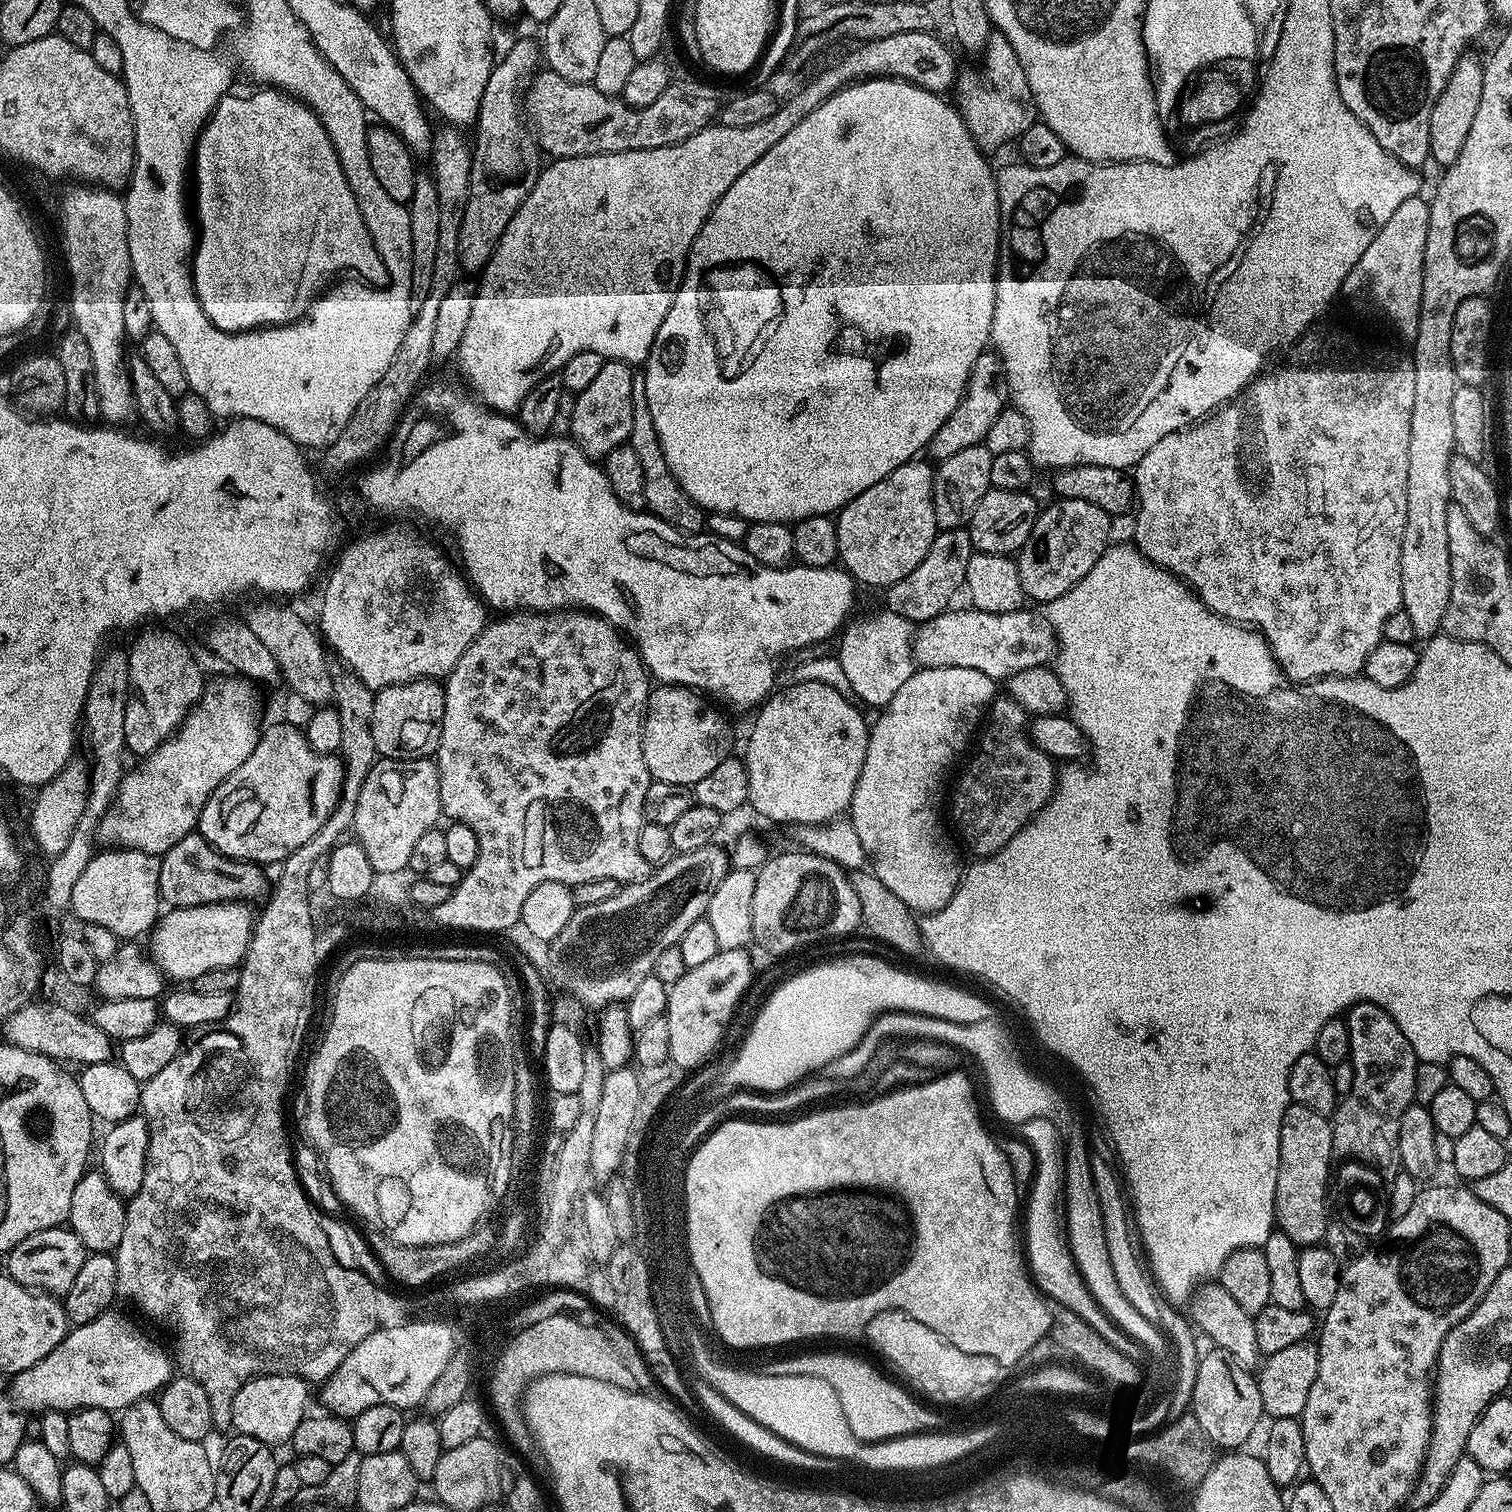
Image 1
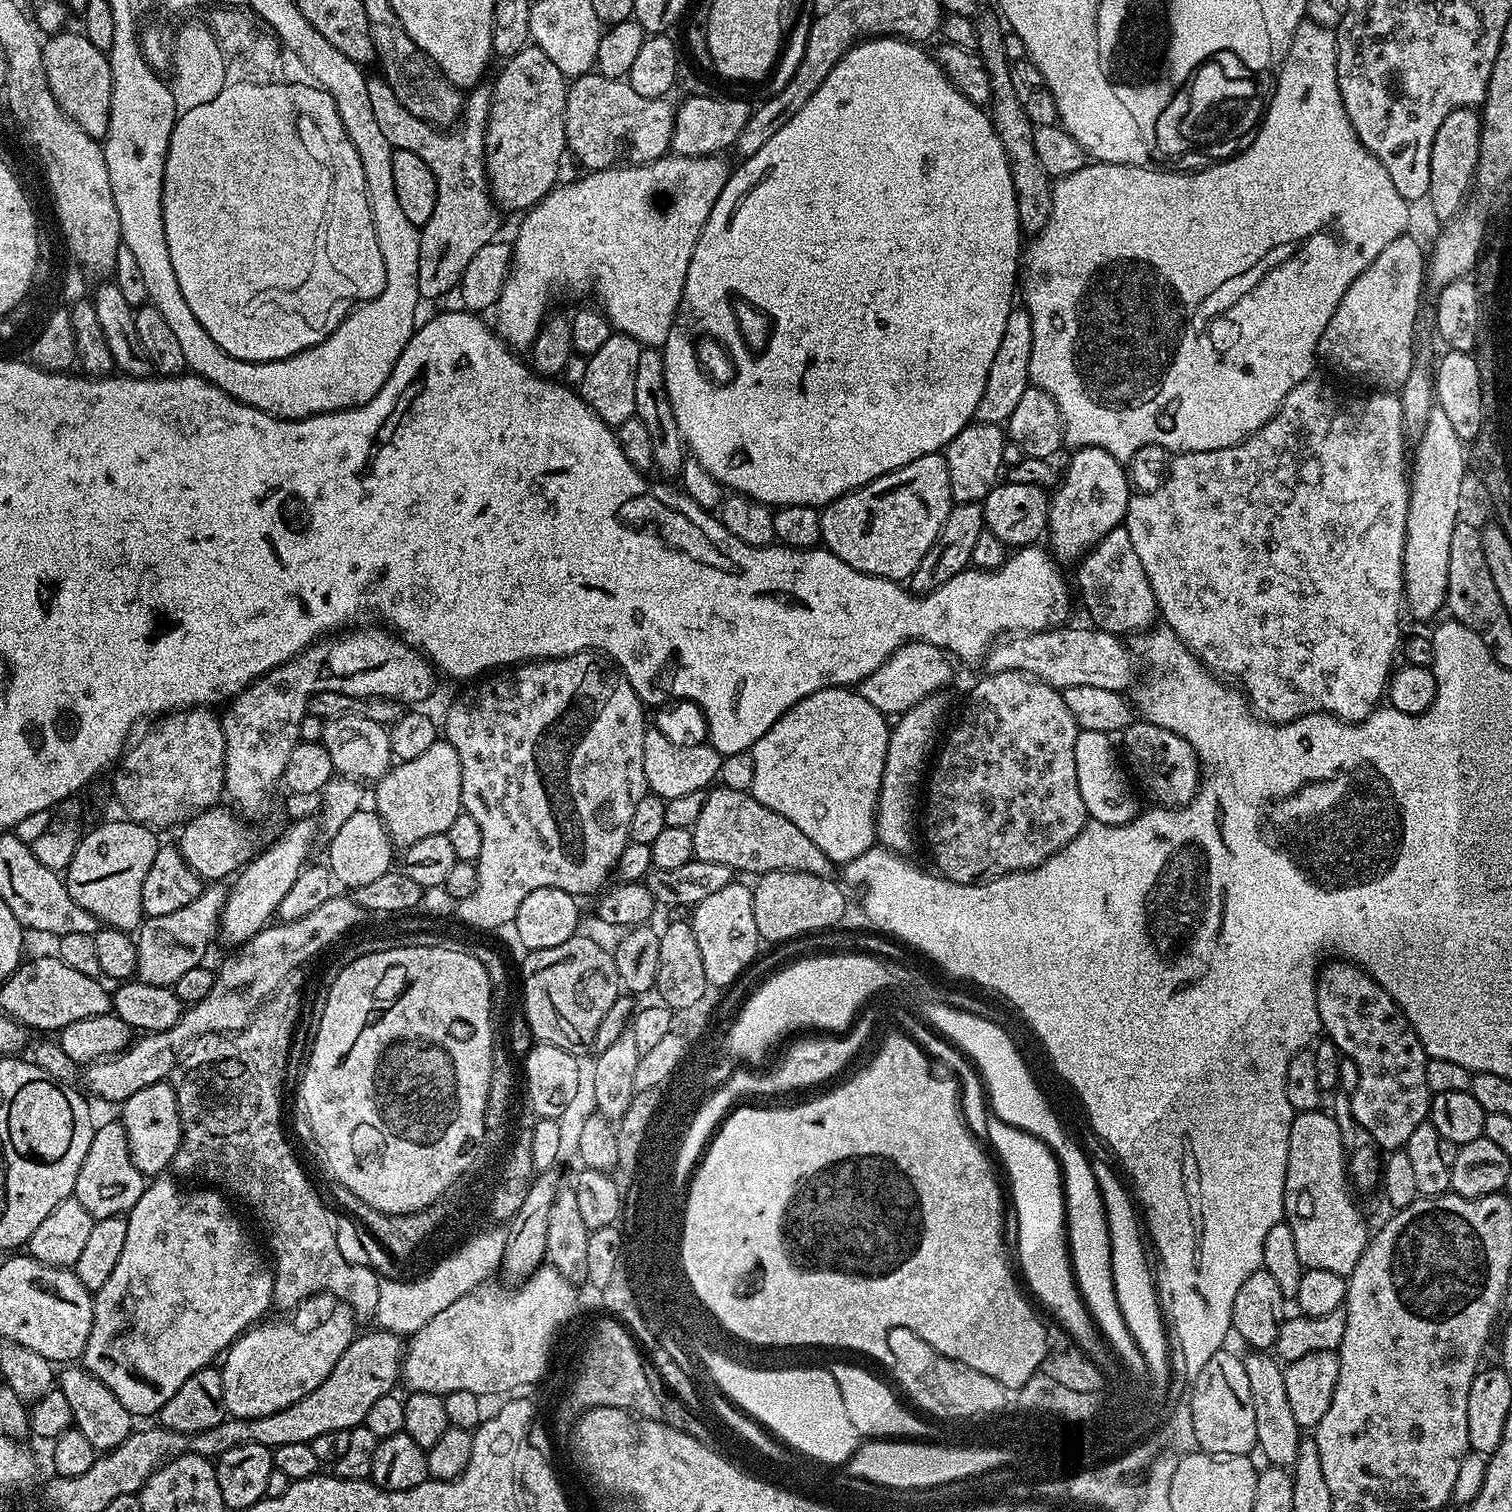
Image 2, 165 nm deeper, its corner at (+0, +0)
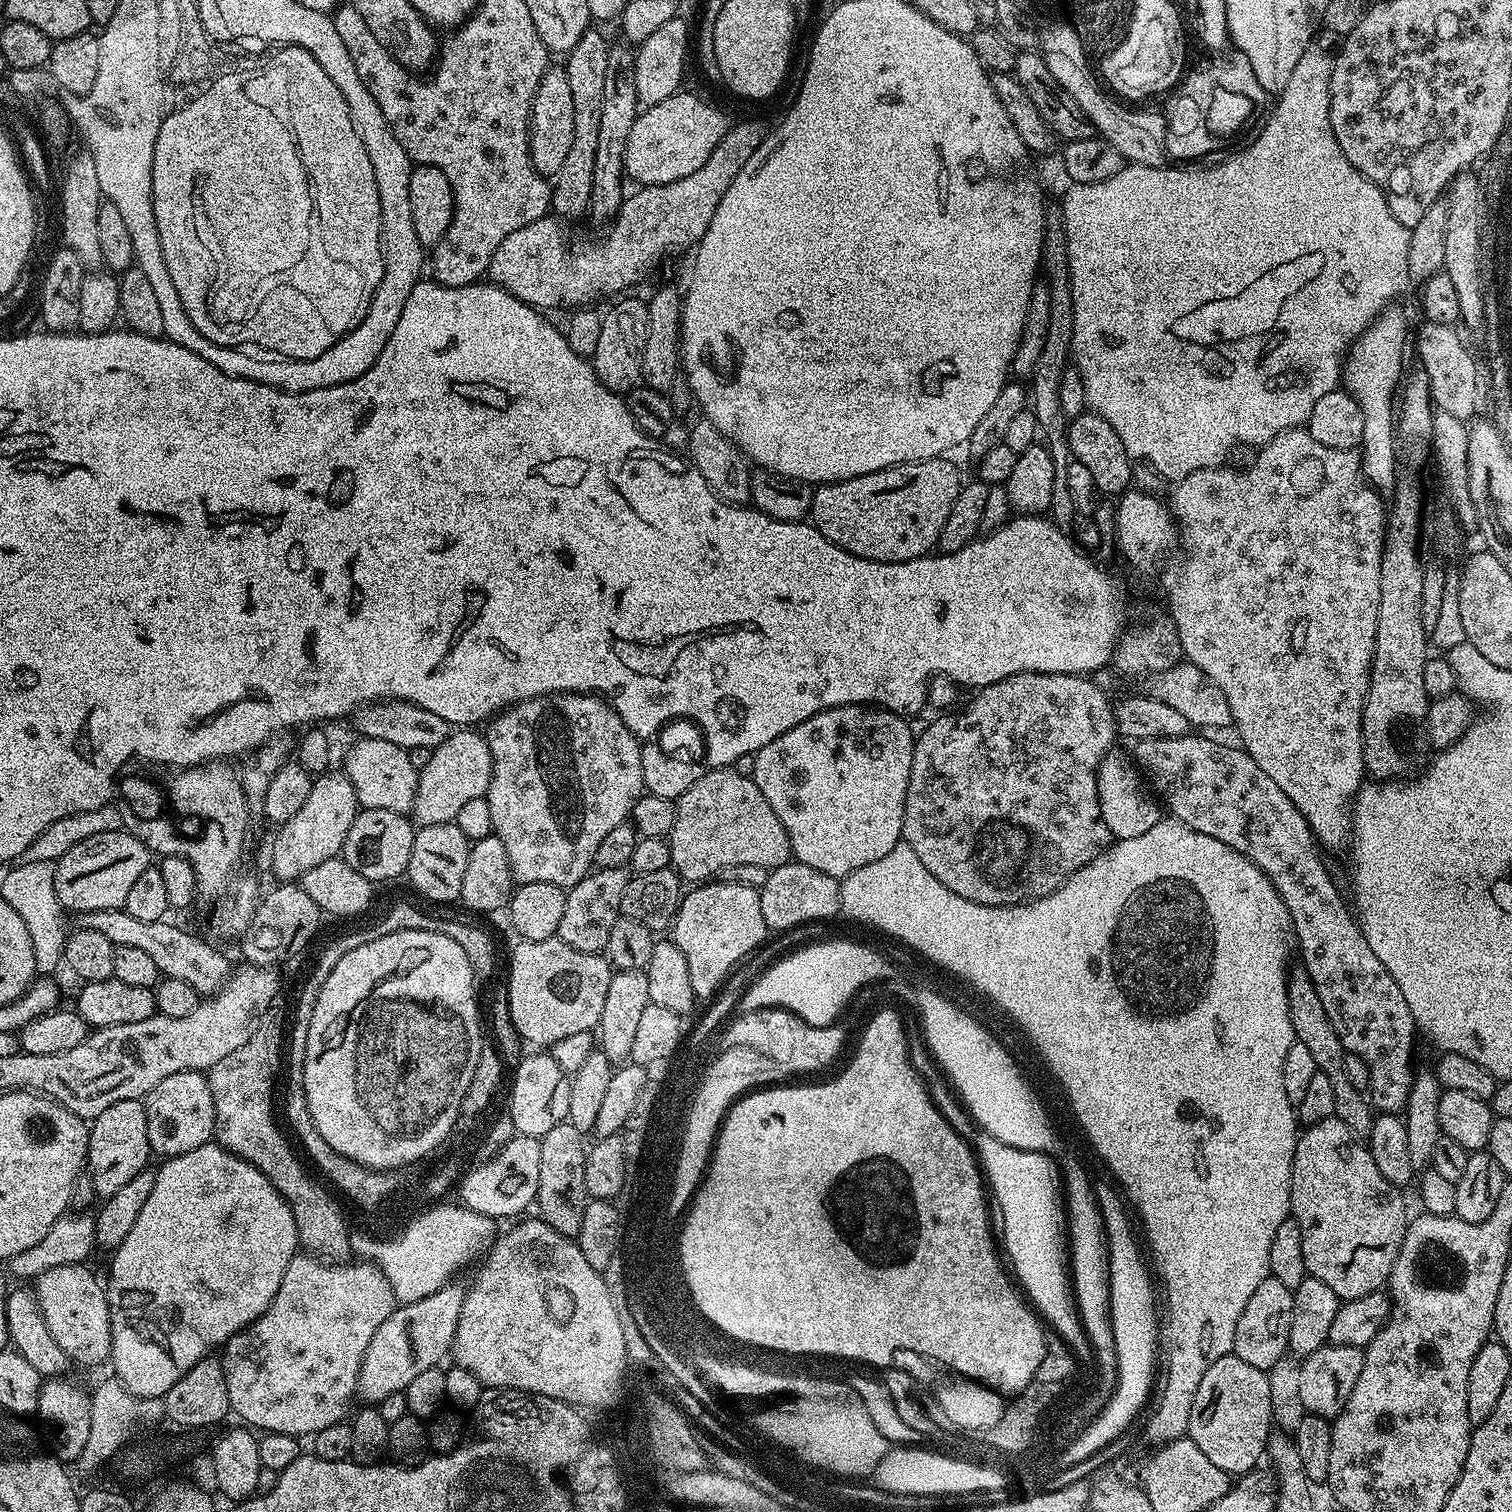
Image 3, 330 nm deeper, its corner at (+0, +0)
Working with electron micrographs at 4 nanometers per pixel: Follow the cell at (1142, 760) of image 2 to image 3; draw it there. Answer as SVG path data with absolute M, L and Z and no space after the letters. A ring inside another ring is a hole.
M1189 734L1135 741L1134 764L1148 787L1159 797L1163 807L1172 811L1169 813L1175 819L1181 820L1198 834L1218 838L1218 842L1238 850L1238 854L1254 862L1254 866L1261 868L1270 878L1274 890L1278 890L1290 914L1294 940L1297 945L1300 943L1300 956L1304 959L1301 960L1302 967L1308 972L1310 982L1314 982L1314 990L1318 990L1318 999L1326 1009L1330 1026L1334 1026L1334 1034L1338 1034L1345 1053L1362 1058L1370 1070L1367 1095L1373 1109L1380 1114L1403 1113L1410 1098L1414 1075L1412 1051L1416 1048L1418 1029L1410 1014L1410 1006L1406 1006L1406 998L1402 998L1402 990L1398 990L1398 982L1390 978L1390 970L1378 962L1374 950L1370 950L1370 942L1366 942L1360 933L1359 923L1354 919L1346 900L1344 905L1320 857L1321 849L1316 837L1312 835L1312 827L1296 809L1294 802L1290 802L1290 798L1278 790L1278 782L1274 782L1274 778L1270 778L1270 774L1266 774L1266 770L1262 770L1262 766L1258 766L1258 762L1254 762L1252 755L1245 752L1243 747L1231 748L1208 736L1211 735Z

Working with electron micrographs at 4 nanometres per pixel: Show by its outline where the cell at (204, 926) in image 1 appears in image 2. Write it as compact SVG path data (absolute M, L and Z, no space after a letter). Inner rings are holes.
M315 819L296 820L268 849L257 851L256 855L239 869L236 885L228 888L228 897L220 915L219 935L225 936L232 946L245 944L254 934L268 927L276 916L282 897L294 886L294 878L309 863L308 851L318 838L318 824Z

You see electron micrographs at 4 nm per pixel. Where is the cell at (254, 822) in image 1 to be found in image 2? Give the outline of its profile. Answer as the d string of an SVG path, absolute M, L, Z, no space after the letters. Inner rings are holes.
M224 807L207 808L179 829L178 847L182 858L186 866L190 866L190 870L204 882L227 881L228 875L231 877L243 868L258 851L257 845L252 845L252 836L248 833L249 825L231 807Z

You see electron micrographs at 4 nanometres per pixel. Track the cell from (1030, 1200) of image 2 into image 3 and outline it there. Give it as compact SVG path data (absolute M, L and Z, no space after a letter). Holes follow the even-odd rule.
M990 1135L980 1139L976 1152L978 1163L986 1166L990 1174L986 1184L994 1197L995 1206L1004 1207L1008 1236L1002 1241L1002 1248L1006 1256L1008 1251L1008 1256L1012 1259L1011 1271L1014 1276L1016 1271L1015 1279L1023 1295L1029 1301L1034 1298L1066 1298L1068 1280L1064 1280L1064 1243L1060 1240L1060 1196L1056 1196L1056 1172L1052 1172L1052 1164L1048 1164L1048 1154L1032 1152L1028 1156L1018 1156L1018 1148L1006 1146L1006 1142Z

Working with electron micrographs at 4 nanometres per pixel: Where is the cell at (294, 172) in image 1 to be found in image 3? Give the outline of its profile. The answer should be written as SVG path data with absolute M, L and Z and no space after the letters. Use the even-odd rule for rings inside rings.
M284 52L272 68L264 68L264 72L252 72L252 76L240 76L238 78L223 78L208 96L197 100L180 116L174 116L164 124L164 132L160 132L160 144L156 144L156 165L152 167L152 197L154 198L154 218L158 222L158 238L162 242L162 258L166 258L166 270L170 270L170 279L174 281L174 287L178 290L178 298L194 326L210 342L221 344L227 348L238 348L241 346L252 346L257 344L257 349L267 350L278 356L289 356L291 360L309 360L318 358L318 354L328 351L334 342L338 342L351 329L352 325L362 322L367 314L368 307L372 301L372 295L378 290L378 282L382 282L384 273L384 251L380 245L380 203L378 202L378 182L374 182L374 166L370 166L370 154L366 154L366 146L362 146L362 138L358 138L358 130L350 118L350 112L344 112L344 100L340 100L340 92L328 84L328 76L304 56L304 52Z

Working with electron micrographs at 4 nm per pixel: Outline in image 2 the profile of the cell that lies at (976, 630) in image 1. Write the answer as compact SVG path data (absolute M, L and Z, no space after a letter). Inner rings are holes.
M1095 626L1068 627L1047 628L1044 632L1012 634L997 639L983 659L983 667L988 667L985 669L989 673L1024 672L1046 681L1051 688L1061 690L1070 686L1102 686L1102 690L1122 694L1133 687L1137 679L1136 660L1121 637Z

